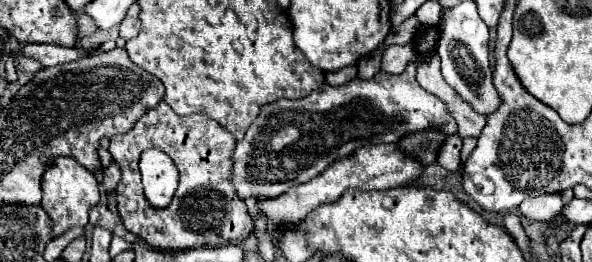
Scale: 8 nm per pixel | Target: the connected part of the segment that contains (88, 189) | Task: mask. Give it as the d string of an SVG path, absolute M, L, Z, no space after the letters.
M58 156L56 160L48 162L48 168L44 170L44 176L42 176L42 208L52 218L54 236L64 234L72 226L88 224L88 210L96 206L98 200L100 200L98 180L80 162L68 156Z

